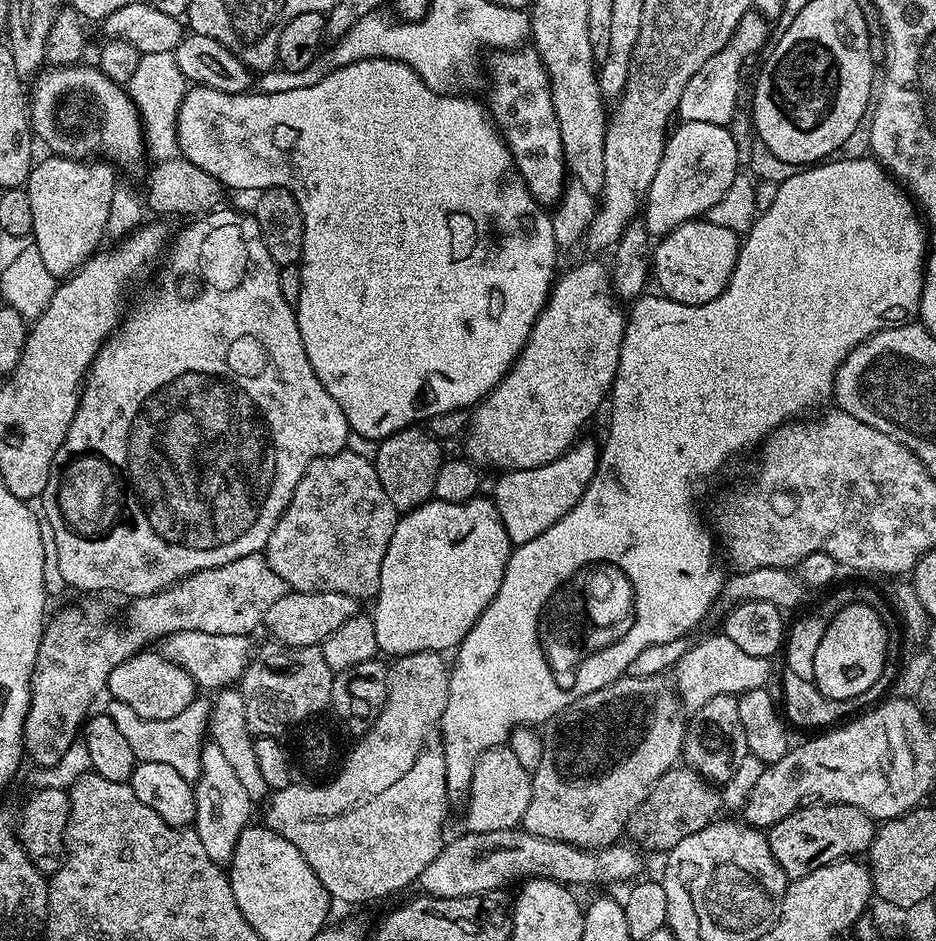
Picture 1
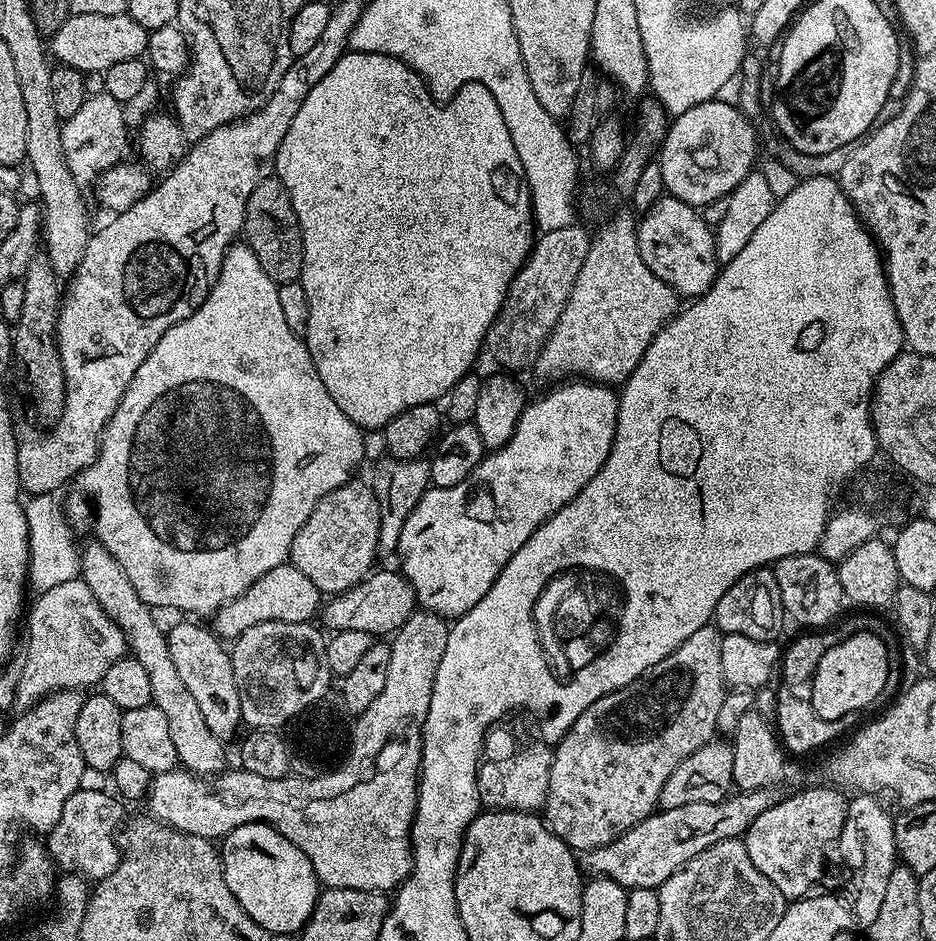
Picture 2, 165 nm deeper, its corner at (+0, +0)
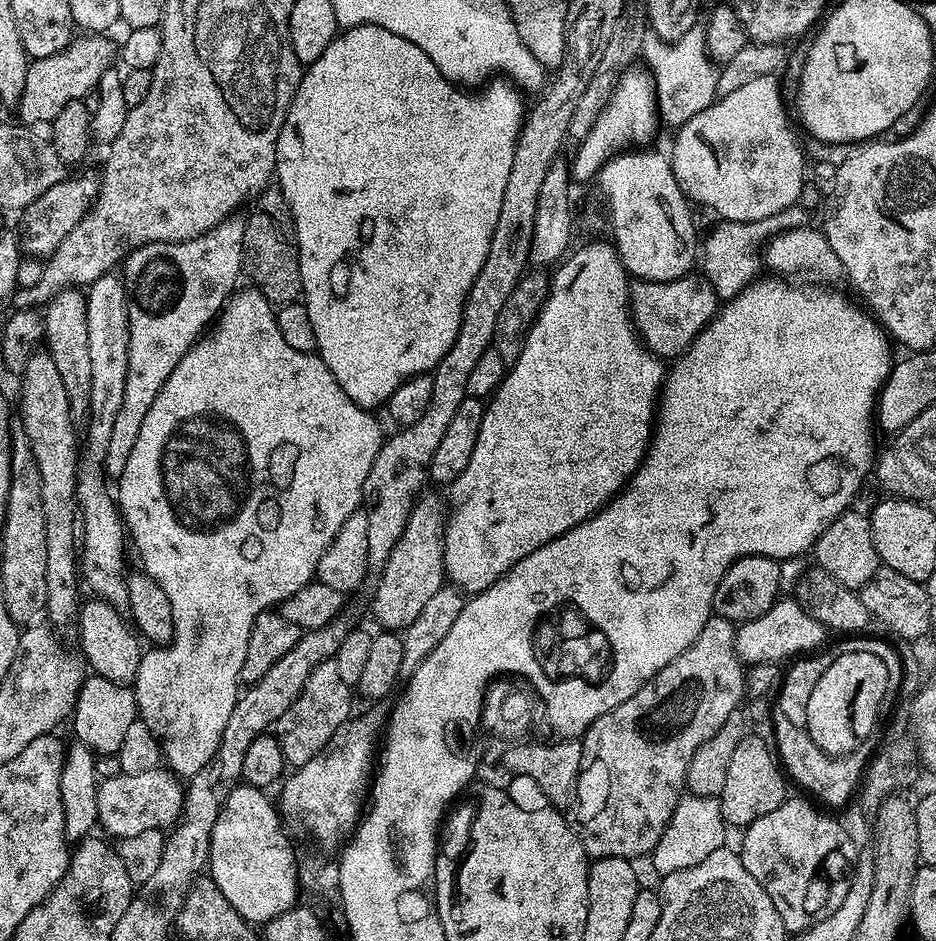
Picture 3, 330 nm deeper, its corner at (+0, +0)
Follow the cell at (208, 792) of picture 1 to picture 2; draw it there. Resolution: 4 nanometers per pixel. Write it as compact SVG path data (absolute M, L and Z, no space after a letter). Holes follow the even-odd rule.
M98 543L85 544L88 545L79 553L82 578L86 586L90 586L90 592L98 598L102 610L106 610L108 617L124 631L131 659L142 662L142 670L150 674L152 703L158 710L162 710L162 714L166 714L166 722L170 726L170 742L174 742L177 761L197 776L215 776L225 771L225 741L219 740L202 719L198 701L191 696L186 682L182 682L178 666L174 666L165 629L160 629L152 617L155 616L153 609L142 602L142 598L138 598L138 592L134 590L134 586L130 586L130 578L126 578L126 572L122 570L122 566L118 566L114 554L110 554Z

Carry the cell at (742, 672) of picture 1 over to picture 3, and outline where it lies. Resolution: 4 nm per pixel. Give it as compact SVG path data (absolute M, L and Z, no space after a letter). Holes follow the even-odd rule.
M795 598L784 599L777 599L776 604L770 606L770 610L766 610L766 614L753 620L743 621L736 628L736 652L745 665L780 664L797 654L811 653L825 643L826 629L824 624L809 614L800 605L799 600Z

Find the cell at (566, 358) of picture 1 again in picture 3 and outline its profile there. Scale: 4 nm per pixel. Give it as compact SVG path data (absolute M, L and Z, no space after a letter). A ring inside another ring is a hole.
M689 274L670 282L636 280L630 288L632 323L646 347L661 358L678 358L718 311L718 297L700 274Z

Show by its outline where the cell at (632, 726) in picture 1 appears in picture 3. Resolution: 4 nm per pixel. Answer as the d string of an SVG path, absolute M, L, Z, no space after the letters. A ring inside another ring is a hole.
M714 614L708 619L706 626L702 626L702 634L698 634L698 638L694 638L694 642L690 642L690 646L686 650L682 650L682 654L678 654L678 658L674 658L674 662L670 662L670 666L662 666L662 670L658 670L658 674L654 674L654 678L646 681L634 695L626 698L626 702L614 706L614 710L602 714L602 718L598 718L588 727L587 732L582 737L584 758L587 763L580 769L570 820L575 827L576 836L582 842L584 851L588 853L589 857L609 856L610 858L635 861L636 856L645 855L644 857L647 857L654 852L659 839L662 838L662 834L671 820L671 816L674 814L675 808L679 804L680 798L685 795L690 758L694 758L694 754L698 750L698 746L702 746L702 742L714 738L714 734L720 729L722 722L726 722L726 718L730 718L730 714L741 707L740 699L745 699L745 696L746 665L736 652L736 628L733 621Z

